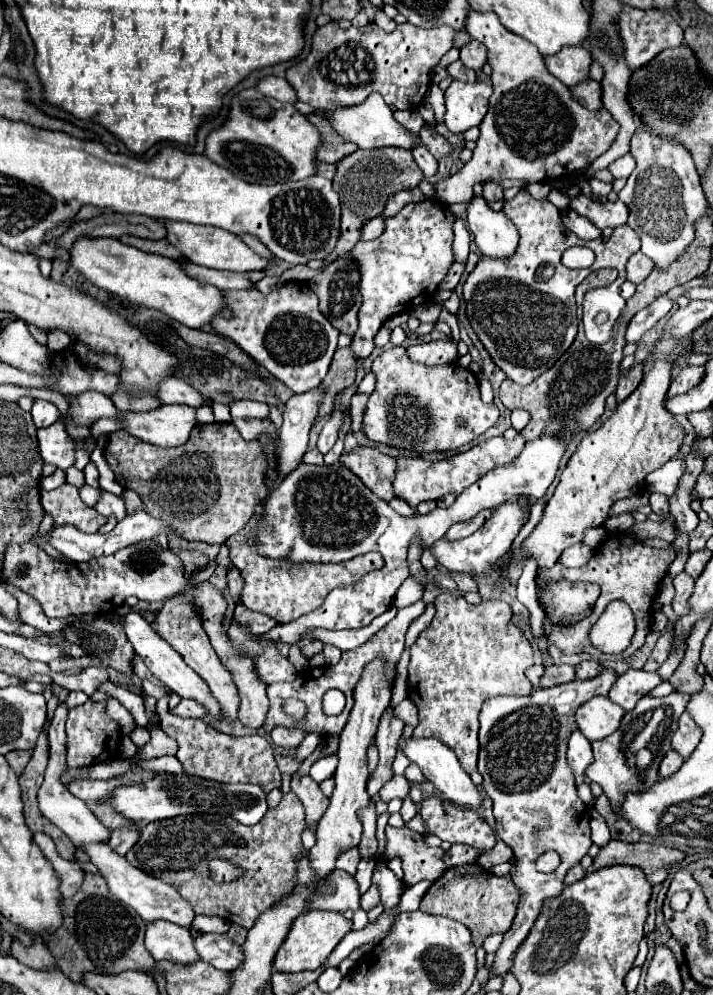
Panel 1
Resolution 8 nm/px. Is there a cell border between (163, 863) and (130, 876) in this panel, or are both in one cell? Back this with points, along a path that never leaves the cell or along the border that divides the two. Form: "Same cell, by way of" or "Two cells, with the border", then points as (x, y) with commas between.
Two cells, with the border (125, 857), (131, 865), (172, 885), (179, 891), (179, 895), (191, 905), (196, 914)

